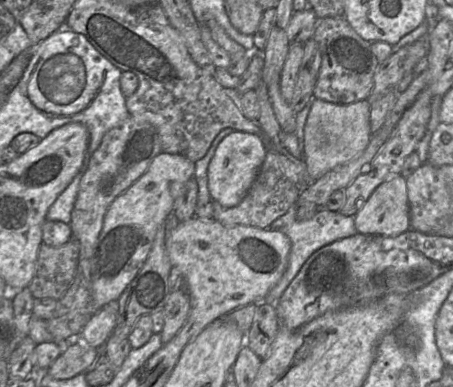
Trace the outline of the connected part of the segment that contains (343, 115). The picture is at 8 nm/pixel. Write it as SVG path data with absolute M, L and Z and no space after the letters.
M320 99L311 101L311 110L304 127L304 158L310 181L320 179L336 167L359 157L367 148L372 132L371 104L367 99L340 105Z

